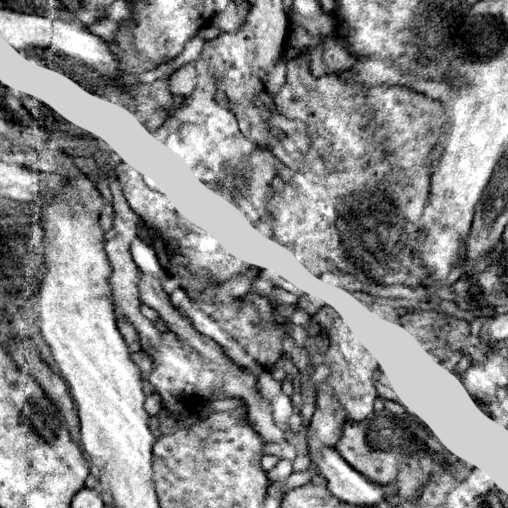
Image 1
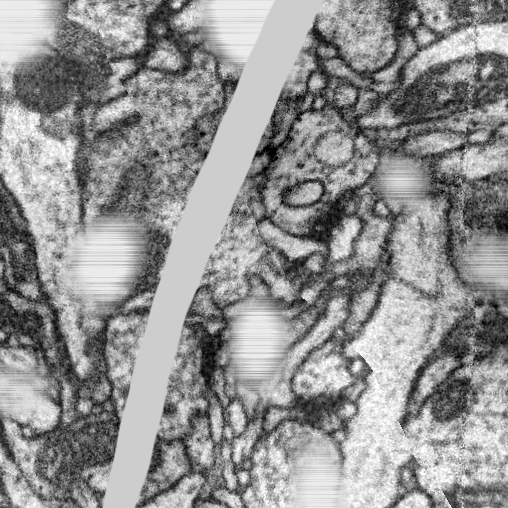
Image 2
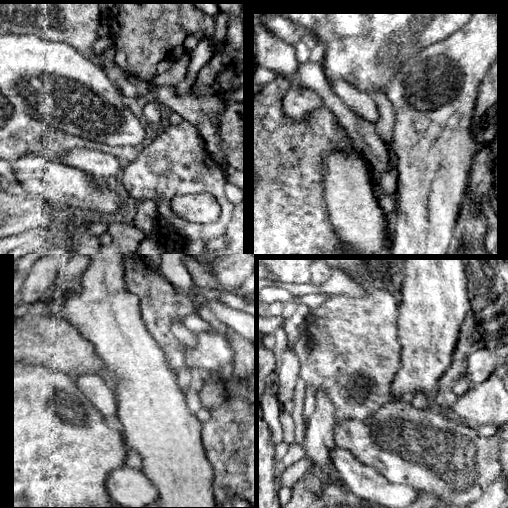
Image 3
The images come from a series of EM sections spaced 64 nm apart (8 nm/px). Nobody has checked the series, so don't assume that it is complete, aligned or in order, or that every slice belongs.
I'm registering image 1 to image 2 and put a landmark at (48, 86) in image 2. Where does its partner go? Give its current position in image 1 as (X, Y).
(477, 40)

